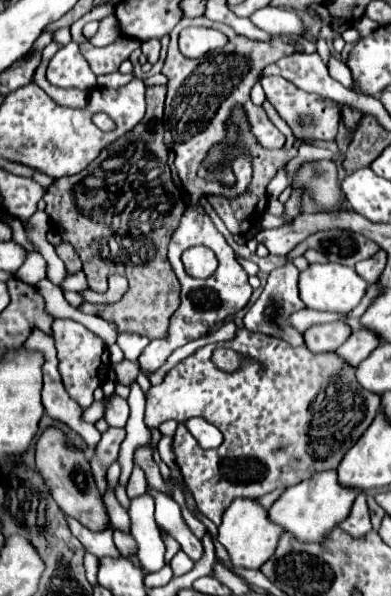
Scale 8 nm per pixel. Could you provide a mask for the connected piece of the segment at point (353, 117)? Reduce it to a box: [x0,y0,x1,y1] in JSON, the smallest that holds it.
[343,107,363,133]

